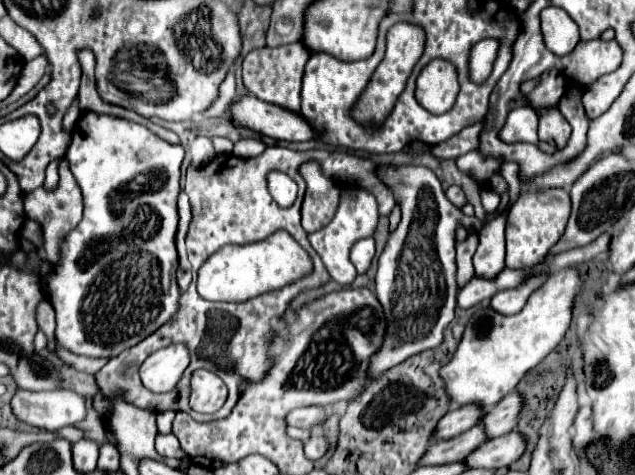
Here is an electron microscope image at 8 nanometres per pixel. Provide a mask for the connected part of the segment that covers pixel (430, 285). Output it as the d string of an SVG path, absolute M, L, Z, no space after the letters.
M383 166L379 176L401 204L403 218L379 256L375 296L383 306L387 330L381 348L369 360L369 380L379 378L413 354L437 348L443 342L443 330L453 320L457 306L455 226L461 222L469 232L477 232L483 226L479 218L465 216L447 200L437 176L427 166Z

